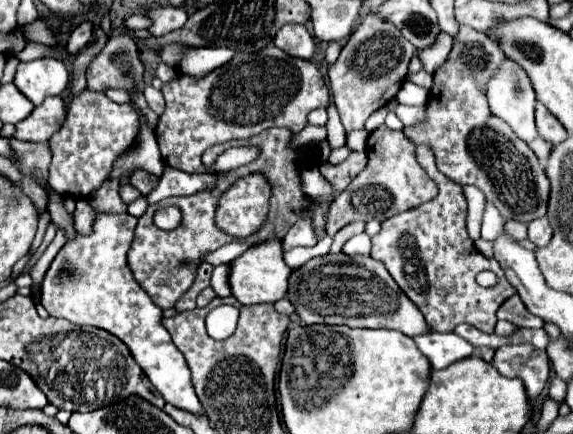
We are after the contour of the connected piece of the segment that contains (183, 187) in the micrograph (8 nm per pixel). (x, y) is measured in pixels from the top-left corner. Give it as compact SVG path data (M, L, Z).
M165 166L159 186L147 196L147 204L153 206L153 204L157 204L157 202L161 202L165 198L177 196L177 194L179 196L195 194L197 190L209 188L213 184L215 184L213 176L209 176L209 174L187 174L187 172Z

